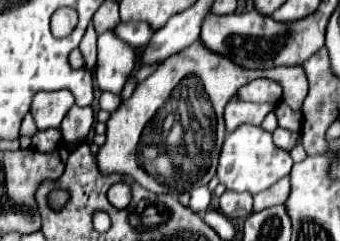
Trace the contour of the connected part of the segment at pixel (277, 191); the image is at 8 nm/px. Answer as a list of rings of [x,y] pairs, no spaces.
[[[286,177],[286,179],[280,179],[278,183],[274,183],[274,187],[254,195],[254,211],[262,211],[272,205],[282,205],[286,201],[288,193],[290,193],[290,181]]]

